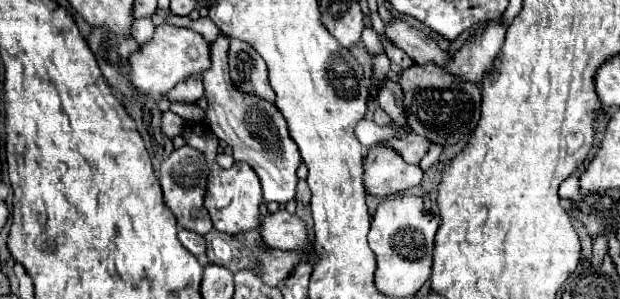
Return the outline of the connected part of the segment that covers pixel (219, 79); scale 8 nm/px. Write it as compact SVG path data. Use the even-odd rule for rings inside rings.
M222 34L216 42L212 42L210 56L212 56L212 66L208 72L204 72L204 90L208 100L206 122L210 130L232 148L234 160L242 160L252 166L252 170L260 178L265 202L275 201L286 204L294 200L296 182L298 182L296 168L302 160L300 160L298 146L288 134L286 120L282 118L280 110L270 102L238 92L232 86L232 80L228 76L228 58L226 58L228 36Z

